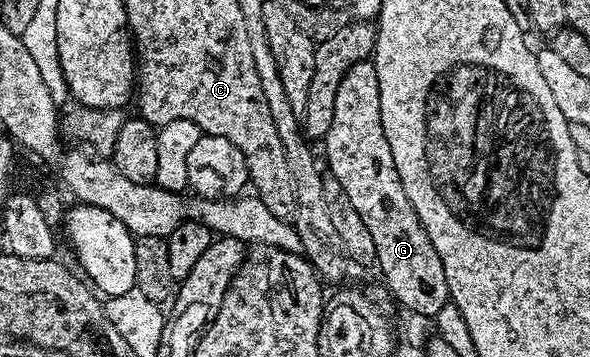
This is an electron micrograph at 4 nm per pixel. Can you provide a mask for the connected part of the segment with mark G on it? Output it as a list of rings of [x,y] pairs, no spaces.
[[[372,61],[352,66],[335,92],[335,108],[331,128],[323,139],[325,158],[329,161],[328,173],[341,186],[352,207],[367,224],[377,253],[376,265],[381,266],[384,285],[396,303],[414,312],[435,319],[444,305],[451,302],[443,260],[435,252],[435,244],[427,236],[395,168],[391,144],[383,132],[379,112],[379,76],[375,76]]]

